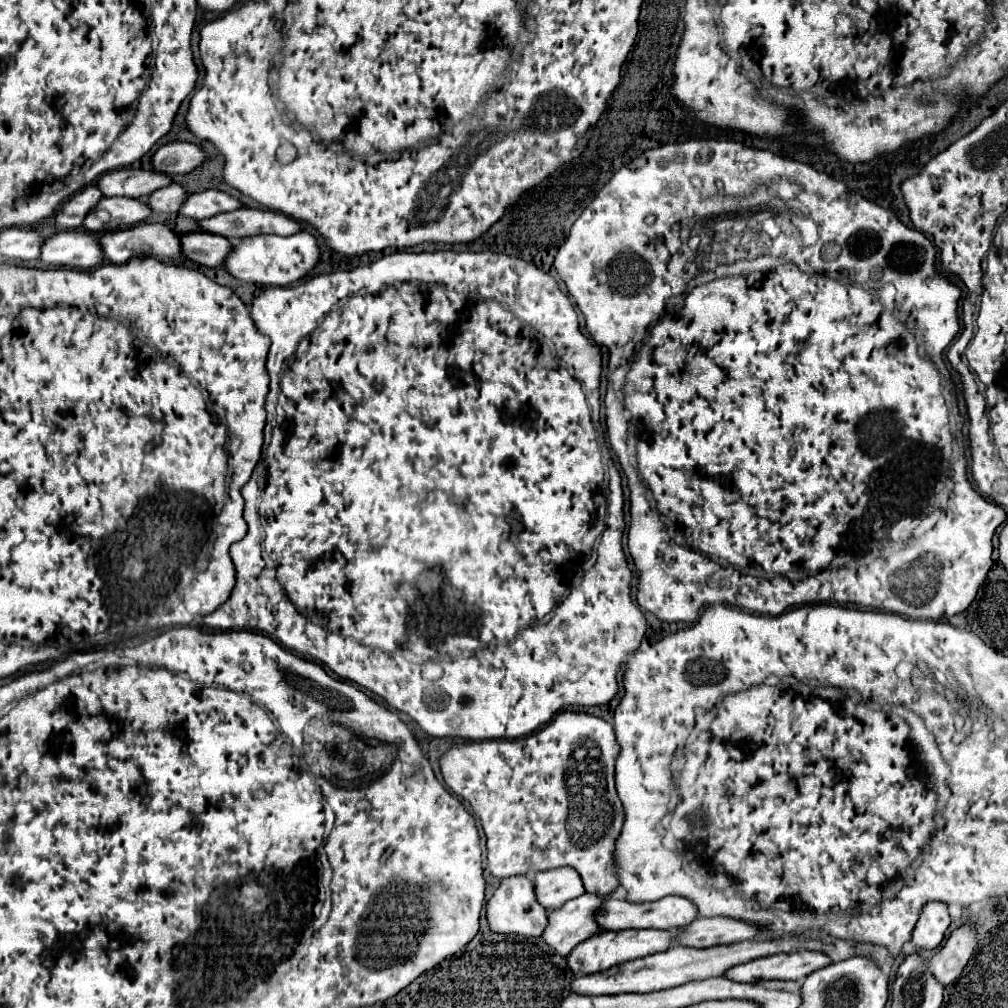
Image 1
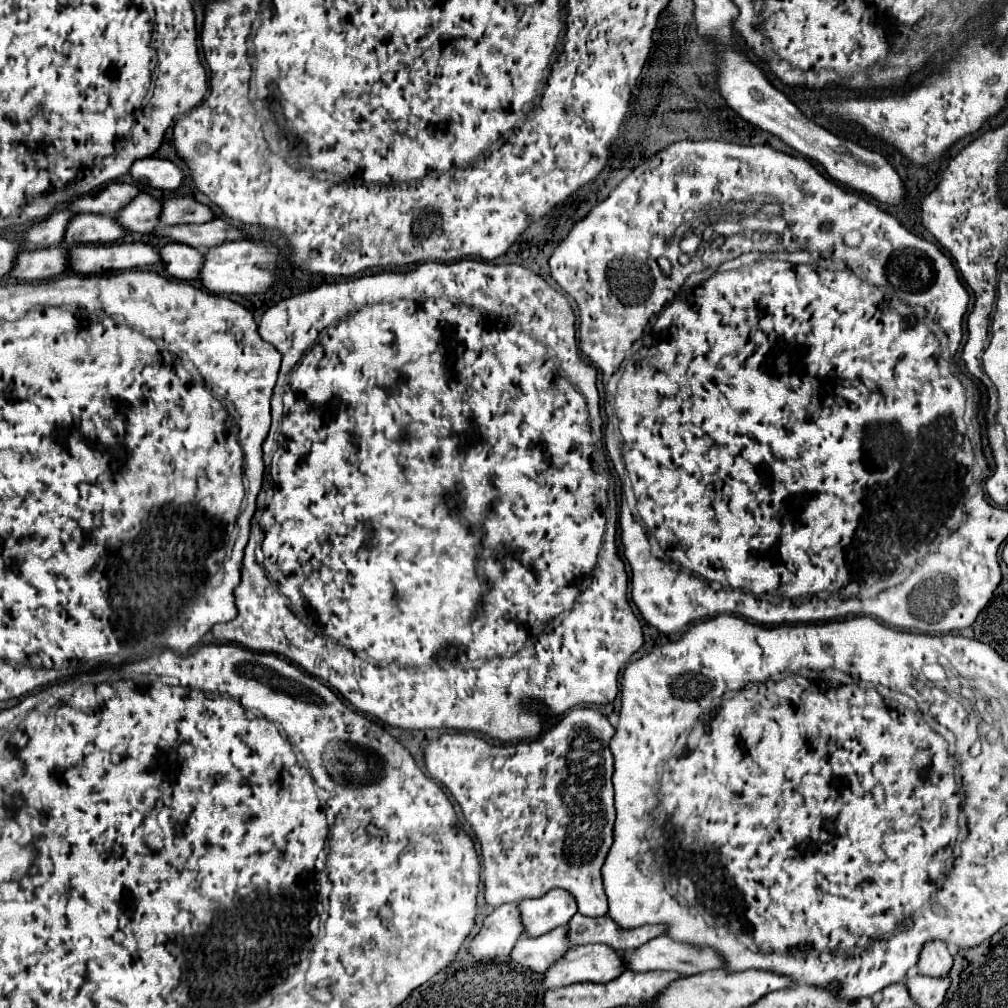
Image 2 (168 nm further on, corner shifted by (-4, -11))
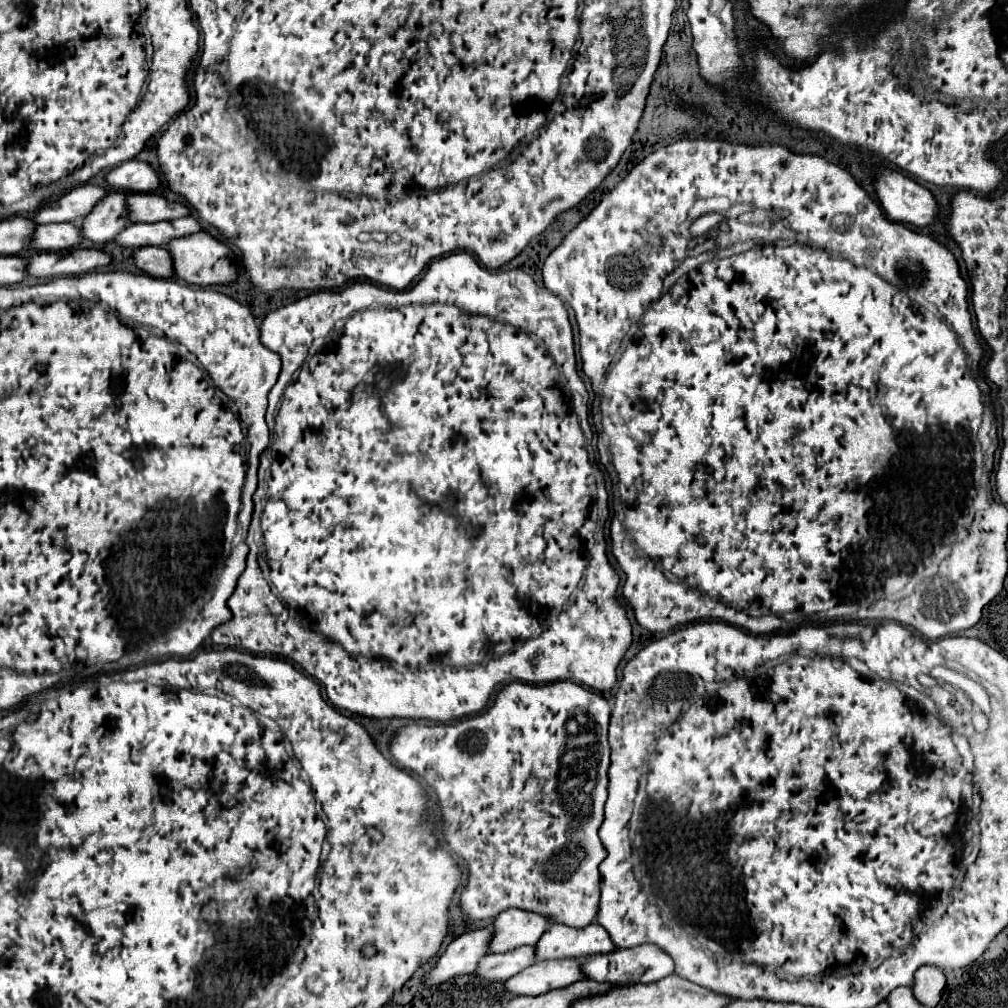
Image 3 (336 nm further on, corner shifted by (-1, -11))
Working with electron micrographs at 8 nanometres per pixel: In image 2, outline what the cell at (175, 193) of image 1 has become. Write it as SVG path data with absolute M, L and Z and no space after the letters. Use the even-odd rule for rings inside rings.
M140 193L124 211L118 213L118 221L124 225L126 231L136 231L136 233L150 233L158 227L160 221L160 199Z

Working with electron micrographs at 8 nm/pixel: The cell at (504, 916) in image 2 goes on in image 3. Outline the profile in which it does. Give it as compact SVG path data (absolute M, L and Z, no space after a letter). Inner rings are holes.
M477 929L477 931L463 933L461 937L451 941L447 951L435 961L429 975L423 979L423 985L435 987L455 979L457 975L473 973L477 961L483 955L487 955L487 945L491 935L493 935L491 929Z

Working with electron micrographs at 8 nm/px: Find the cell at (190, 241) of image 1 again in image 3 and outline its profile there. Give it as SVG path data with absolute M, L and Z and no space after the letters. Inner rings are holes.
M139 247L131 253L137 269L151 277L173 277L173 261L165 247Z

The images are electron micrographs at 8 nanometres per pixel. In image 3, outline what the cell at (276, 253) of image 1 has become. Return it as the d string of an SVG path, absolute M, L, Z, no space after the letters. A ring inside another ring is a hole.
M199 231L193 235L185 235L185 237L177 237L167 245L167 251L173 257L173 273L187 281L189 285L199 285L199 287L209 287L209 285L223 285L223 283L231 283L237 279L237 271L235 265L231 263L231 259L227 257L231 251L227 245L219 243L217 239L213 239L209 233Z

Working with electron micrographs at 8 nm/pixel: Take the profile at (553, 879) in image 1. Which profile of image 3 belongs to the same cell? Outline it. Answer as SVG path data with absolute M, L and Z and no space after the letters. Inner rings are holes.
M509 909L493 921L493 937L489 941L489 953L507 953L523 945L535 945L545 933L545 919L541 915L529 915L527 911Z

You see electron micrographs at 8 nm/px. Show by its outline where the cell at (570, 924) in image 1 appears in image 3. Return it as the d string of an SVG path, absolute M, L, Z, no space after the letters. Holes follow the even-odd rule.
M519 947L501 955L485 955L477 963L475 977L483 981L505 981L533 963L533 947Z

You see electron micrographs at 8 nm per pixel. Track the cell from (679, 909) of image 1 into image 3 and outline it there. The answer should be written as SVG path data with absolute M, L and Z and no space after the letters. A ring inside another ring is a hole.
M551 923L535 945L535 959L583 959L609 951L615 951L613 941L609 939L609 933L597 923L591 923L583 929Z

